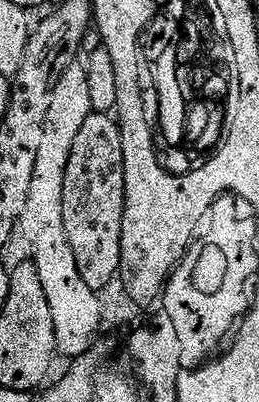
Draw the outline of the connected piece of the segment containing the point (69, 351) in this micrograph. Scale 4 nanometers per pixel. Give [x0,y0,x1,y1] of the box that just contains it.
[21,63,102,359]

